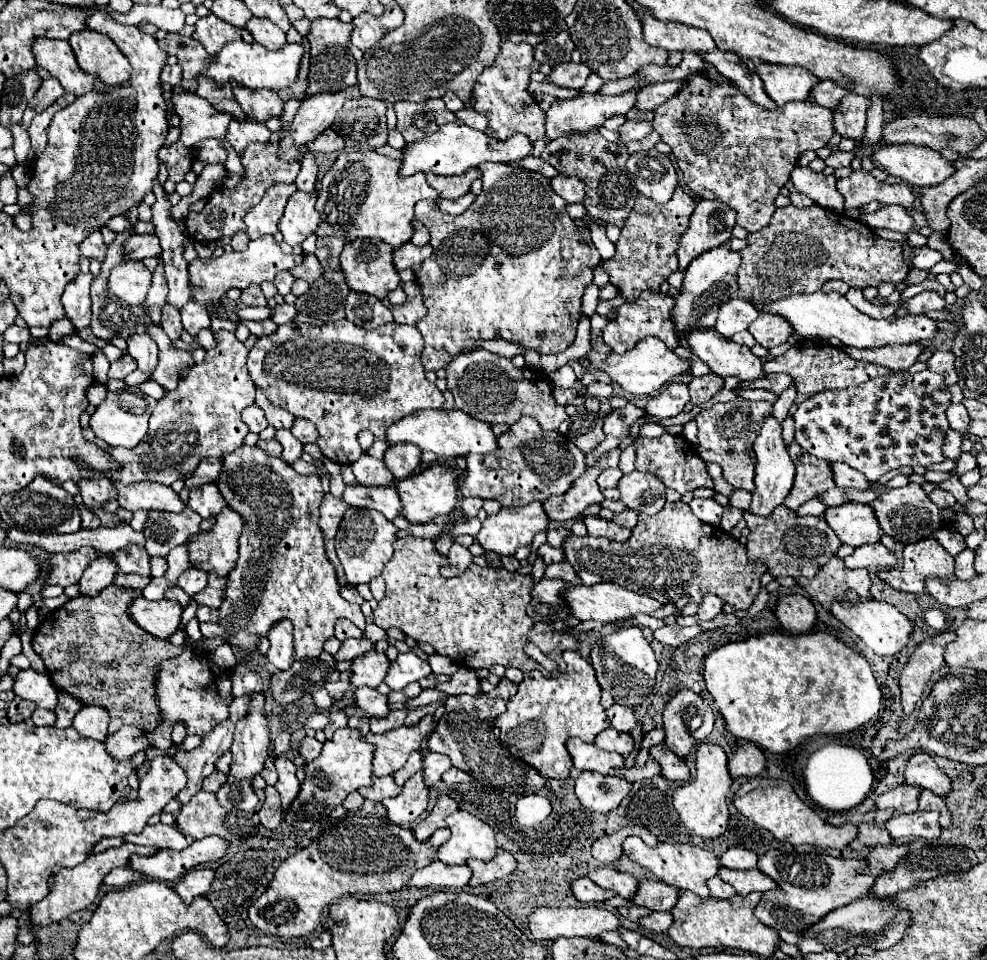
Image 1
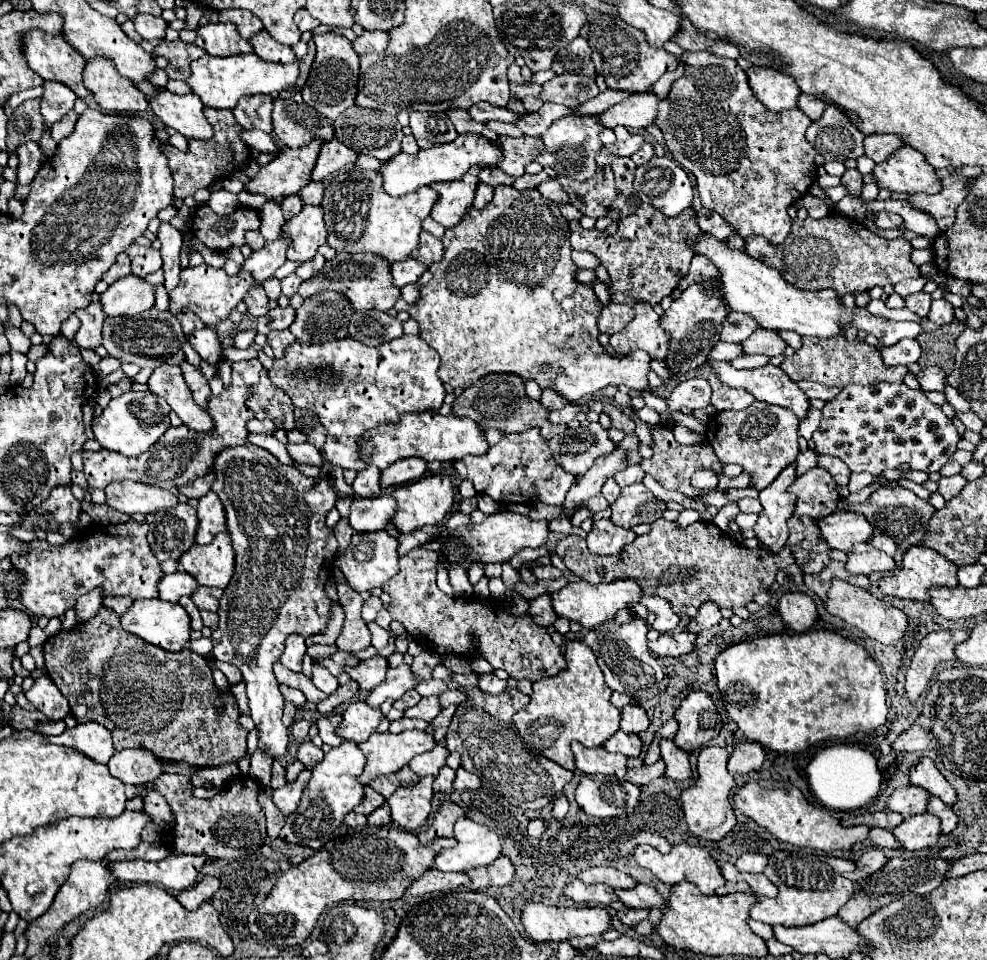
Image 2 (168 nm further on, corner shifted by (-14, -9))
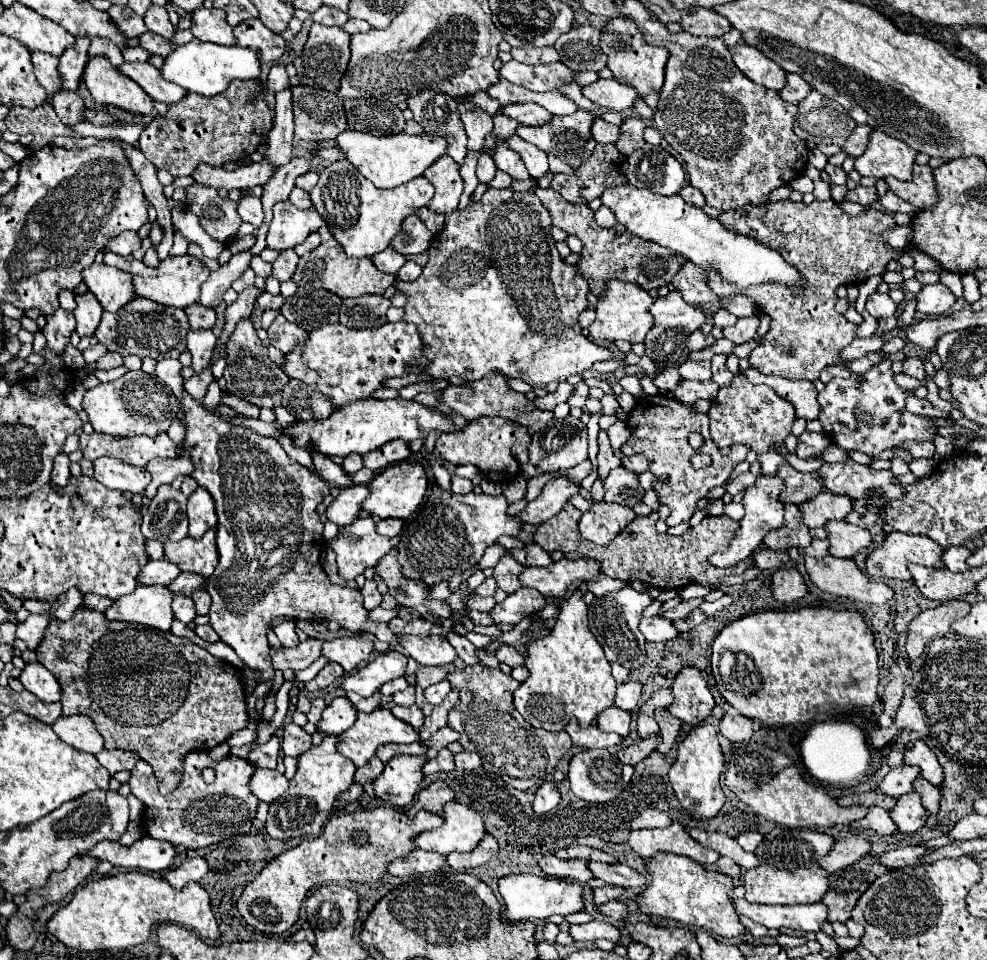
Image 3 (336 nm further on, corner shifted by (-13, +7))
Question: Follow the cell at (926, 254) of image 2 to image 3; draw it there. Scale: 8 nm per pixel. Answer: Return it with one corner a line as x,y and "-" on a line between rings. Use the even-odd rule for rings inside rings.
897,226
897,228
893,228
893,230
889,230
889,232
885,232
883,234
883,242
885,244
889,244
889,246
893,246
893,248
901,248
901,250
905,250
911,242
911,228
905,228
905,226

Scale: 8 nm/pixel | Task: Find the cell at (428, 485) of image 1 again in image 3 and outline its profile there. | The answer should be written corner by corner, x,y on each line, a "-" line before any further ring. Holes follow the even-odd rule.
399,462
383,472
379,472
371,482
369,500
365,500
365,510
377,518
407,518
411,516
423,502
427,494
427,474
425,466
419,462

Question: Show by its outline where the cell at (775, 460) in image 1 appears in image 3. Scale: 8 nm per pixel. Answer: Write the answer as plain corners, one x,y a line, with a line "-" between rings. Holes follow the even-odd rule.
773,474
773,476
759,476
755,486
753,488
747,488
745,490
745,496
743,496
743,506
745,506
745,516
743,520
739,522
739,532
735,534
733,542
731,542
731,548
729,552
723,552
723,554
713,554
711,556
711,564
719,566
719,568
729,568
729,566
735,566
737,562
741,562
743,558
747,558
757,546
763,544
763,538
767,532
771,530
777,530
785,524
785,516
783,516
783,502
779,500
779,494
785,490
785,484
783,480

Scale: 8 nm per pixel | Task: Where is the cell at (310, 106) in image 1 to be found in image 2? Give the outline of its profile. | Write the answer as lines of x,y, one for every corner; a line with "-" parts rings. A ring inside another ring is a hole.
312,140
304,148
284,148
270,164
262,166
256,176
244,186
250,194
268,196
272,200
298,194
302,186
310,182
312,168
322,148
320,140

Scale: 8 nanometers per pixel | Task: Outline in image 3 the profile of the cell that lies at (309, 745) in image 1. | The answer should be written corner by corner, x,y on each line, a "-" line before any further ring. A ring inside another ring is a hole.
295,722
285,724
285,728
283,728
283,744
281,744
285,756
301,756
311,746
313,746
311,736
301,726
297,726

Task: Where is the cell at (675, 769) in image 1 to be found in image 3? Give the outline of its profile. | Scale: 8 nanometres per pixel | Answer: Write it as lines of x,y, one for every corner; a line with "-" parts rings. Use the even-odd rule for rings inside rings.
655,710
655,720
661,728
661,738
663,742
657,746
657,752
661,754
669,754
671,748
677,744
679,734
681,734
681,722
671,716
667,710

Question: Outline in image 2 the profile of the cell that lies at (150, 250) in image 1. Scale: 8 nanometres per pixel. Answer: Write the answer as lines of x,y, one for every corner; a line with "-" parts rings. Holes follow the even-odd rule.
130,246
126,250
130,262
132,262
132,274
136,276
146,276
150,272
156,272
158,268
162,268
162,258
160,258
160,252
154,250
152,246
150,248
144,248
144,246

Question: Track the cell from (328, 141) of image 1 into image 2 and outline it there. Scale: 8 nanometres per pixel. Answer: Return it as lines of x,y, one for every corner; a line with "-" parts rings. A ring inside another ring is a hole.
336,138
328,144
324,144
324,148
320,148
318,152
318,160
314,164
314,172
312,172
312,180
314,182
322,182
326,180
330,174
344,170
344,168
352,168
356,160
356,152
352,152
350,148
346,148
342,142
338,142

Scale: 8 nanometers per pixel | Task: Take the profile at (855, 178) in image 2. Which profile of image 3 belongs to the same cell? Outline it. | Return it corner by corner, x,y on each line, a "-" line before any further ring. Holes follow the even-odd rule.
827,164
827,166
825,166
825,172
829,174
829,178
831,178
831,182
833,182
833,184
847,184
847,180
849,180
847,172
843,170
843,166

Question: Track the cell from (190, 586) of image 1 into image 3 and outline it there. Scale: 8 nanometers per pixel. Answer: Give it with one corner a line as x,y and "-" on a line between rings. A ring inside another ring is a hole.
157,560
157,562
149,562
143,570
141,570
141,574
139,574
139,580
141,580
141,584
163,584
163,586
167,586
167,584
171,584
177,576
181,574
181,570
179,570
179,566
175,564
175,562
169,562
169,560

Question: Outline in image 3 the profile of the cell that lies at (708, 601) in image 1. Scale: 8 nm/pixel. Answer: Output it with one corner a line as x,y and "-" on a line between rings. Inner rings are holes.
693,598
693,600
683,600
679,606
675,606
673,610
667,610
663,612
661,616
663,618
669,618
669,620
677,620
677,618
685,618
687,614
691,614
691,610
699,608
699,604
703,604
705,600
703,598

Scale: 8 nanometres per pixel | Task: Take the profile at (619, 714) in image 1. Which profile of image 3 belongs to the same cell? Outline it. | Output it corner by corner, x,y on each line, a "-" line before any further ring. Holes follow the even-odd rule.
625,682
617,686
617,696
615,696
615,706
621,710
631,712
641,698
641,684
639,682

